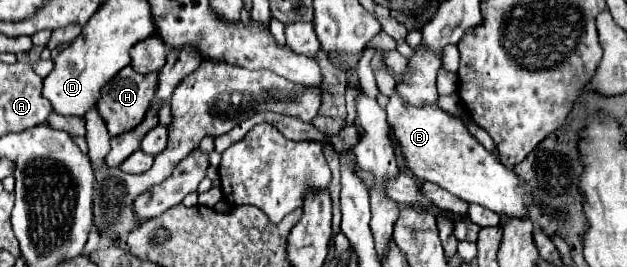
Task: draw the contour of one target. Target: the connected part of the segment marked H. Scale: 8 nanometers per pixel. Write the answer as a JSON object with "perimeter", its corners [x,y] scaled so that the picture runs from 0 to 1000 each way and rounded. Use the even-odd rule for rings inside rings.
{"perimeter":[[[199,251],[180,288],[164,333],[161,333],[161,386],[155,386],[164,453],[171,461],[171,483],[177,513],[193,506],[199,491],[209,491],[225,461],[231,438],[231,416],[238,408],[238,386],[244,378],[244,341],[250,333],[250,273],[215,273],[209,251]]]}

